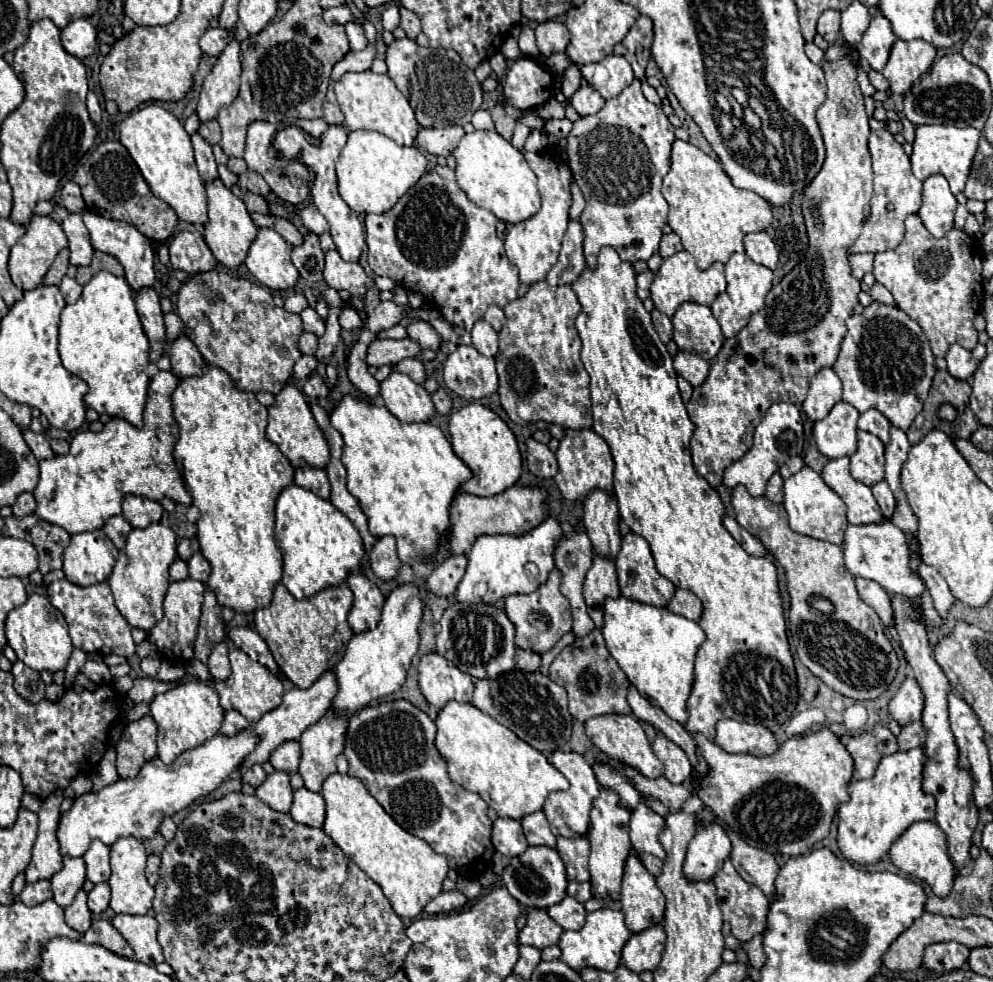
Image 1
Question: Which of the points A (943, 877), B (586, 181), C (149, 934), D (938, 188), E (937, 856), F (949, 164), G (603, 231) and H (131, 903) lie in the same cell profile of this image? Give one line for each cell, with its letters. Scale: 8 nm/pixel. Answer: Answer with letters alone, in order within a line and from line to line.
A E
B G
C
D
F
H

